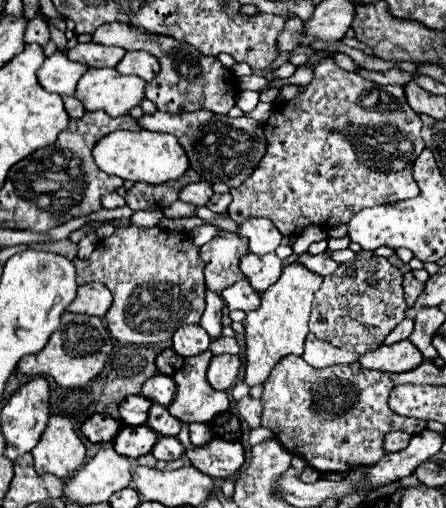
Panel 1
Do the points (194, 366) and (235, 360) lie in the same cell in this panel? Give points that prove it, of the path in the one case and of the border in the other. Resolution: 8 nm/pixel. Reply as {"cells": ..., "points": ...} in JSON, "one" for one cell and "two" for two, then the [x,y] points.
{"cells":"two","points":[[214,356],[209,361],[208,364],[207,379],[209,380],[209,383],[211,384],[211,387],[213,387],[213,389],[226,391]]}

